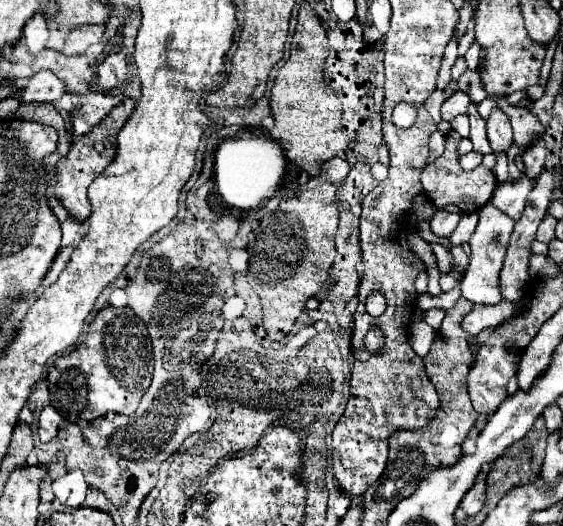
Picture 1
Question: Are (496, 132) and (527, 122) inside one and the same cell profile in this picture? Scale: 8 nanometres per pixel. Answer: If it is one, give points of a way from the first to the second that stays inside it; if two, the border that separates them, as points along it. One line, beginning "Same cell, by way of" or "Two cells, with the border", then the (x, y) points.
Two cells, with the border (495, 108), (496, 110), (500, 110), (500, 112), (504, 114), (506, 118), (508, 118), (508, 122), (511, 122), (512, 130), (514, 133), (514, 142)

